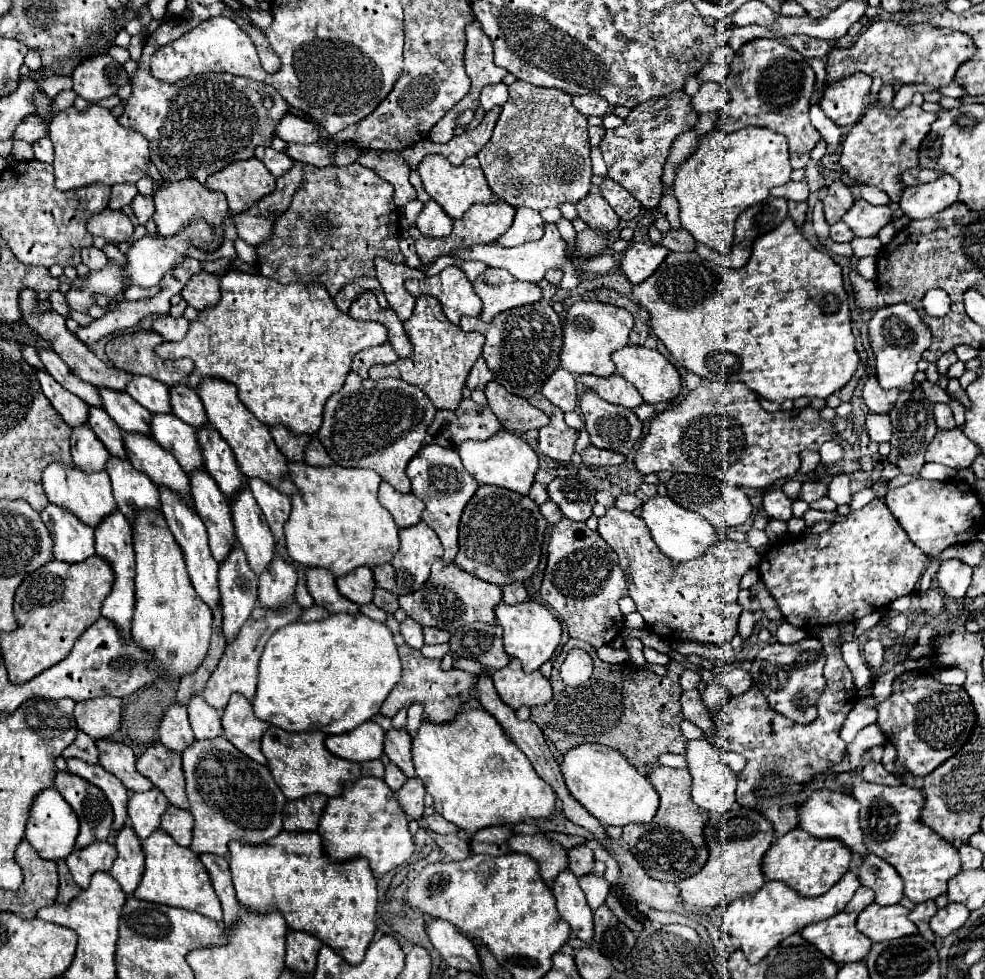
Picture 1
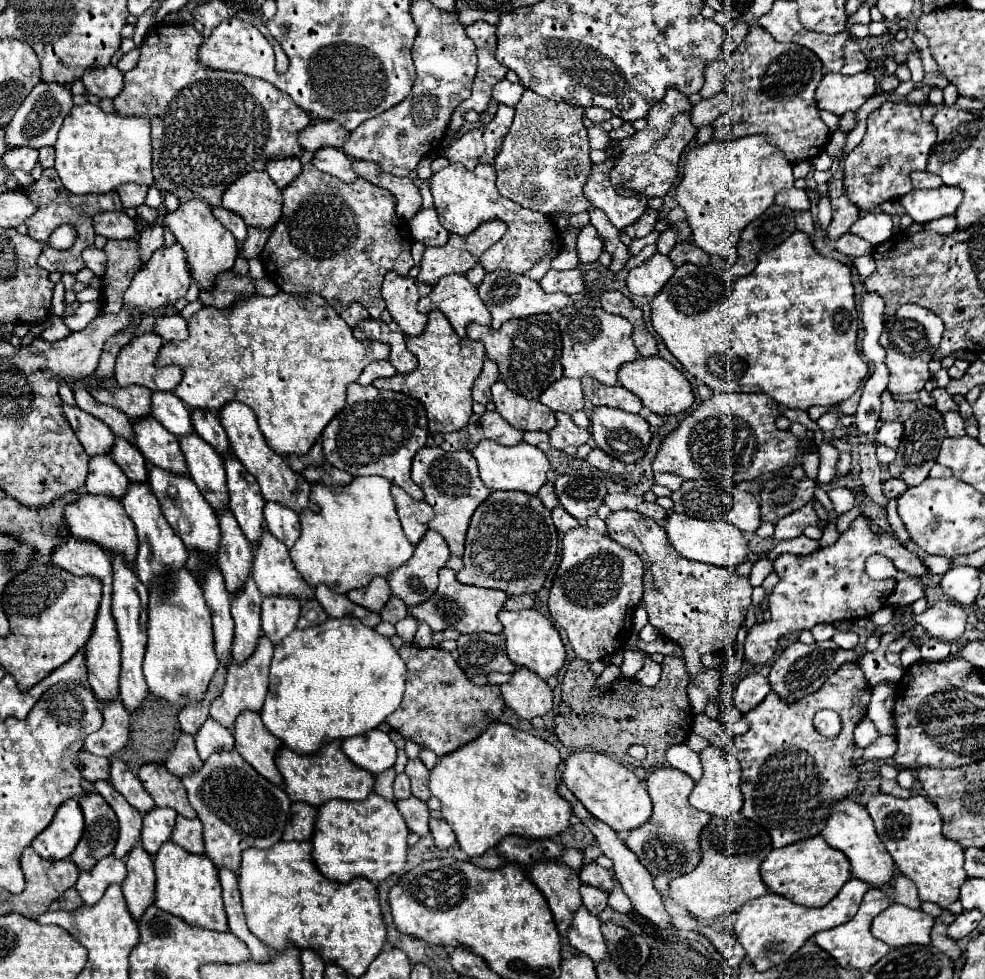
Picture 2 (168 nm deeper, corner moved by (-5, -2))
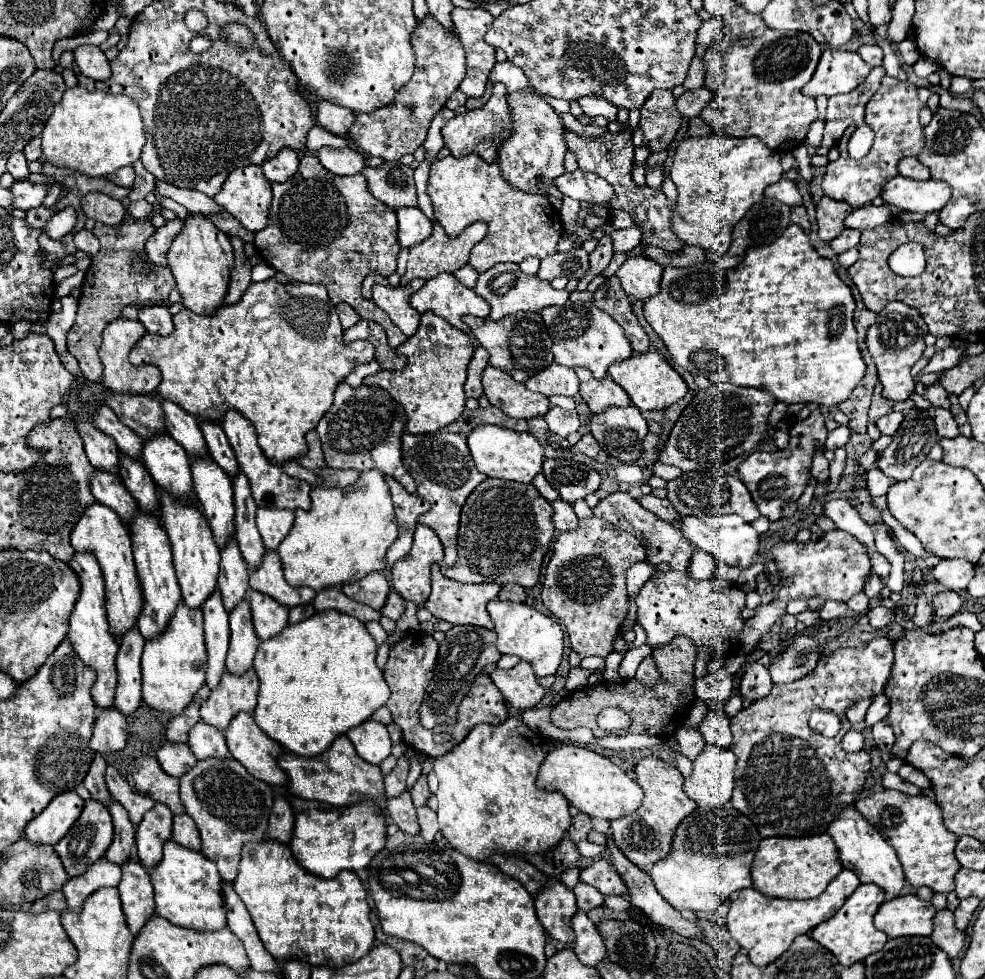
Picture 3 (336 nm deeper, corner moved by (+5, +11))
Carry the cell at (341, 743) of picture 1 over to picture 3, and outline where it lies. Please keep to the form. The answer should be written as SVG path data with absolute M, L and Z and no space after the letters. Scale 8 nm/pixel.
M364 721L360 725L356 725L356 729L350 729L346 733L346 737L350 737L356 753L368 761L378 765L380 761L384 761L390 755L390 737L388 731L382 723L378 721Z

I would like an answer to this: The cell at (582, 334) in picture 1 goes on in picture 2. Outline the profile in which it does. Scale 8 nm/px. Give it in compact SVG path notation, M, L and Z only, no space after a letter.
M580 308L564 314L558 318L558 328L562 334L562 368L568 378L590 376L606 386L614 386L620 366L638 358L638 350L632 342L632 324L602 308Z

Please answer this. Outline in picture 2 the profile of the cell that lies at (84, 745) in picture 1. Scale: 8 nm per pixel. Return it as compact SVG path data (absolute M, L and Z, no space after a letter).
M80 752L80 762L84 764L84 778L88 782L98 782L98 780L110 780L110 760L108 758L96 758L94 754Z

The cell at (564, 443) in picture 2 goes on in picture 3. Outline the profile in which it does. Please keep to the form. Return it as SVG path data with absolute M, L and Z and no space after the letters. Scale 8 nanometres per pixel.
M550 407L550 411L544 415L544 419L546 419L550 431L560 437L568 437L570 433L578 431L578 427L580 427L580 419L578 419L576 411L566 411L560 407Z

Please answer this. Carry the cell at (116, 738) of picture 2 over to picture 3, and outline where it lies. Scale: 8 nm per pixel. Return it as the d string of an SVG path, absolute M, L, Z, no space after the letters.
M100 709L98 717L92 725L92 737L90 747L98 753L110 753L120 751L126 745L128 731L126 731L126 717L116 709Z

